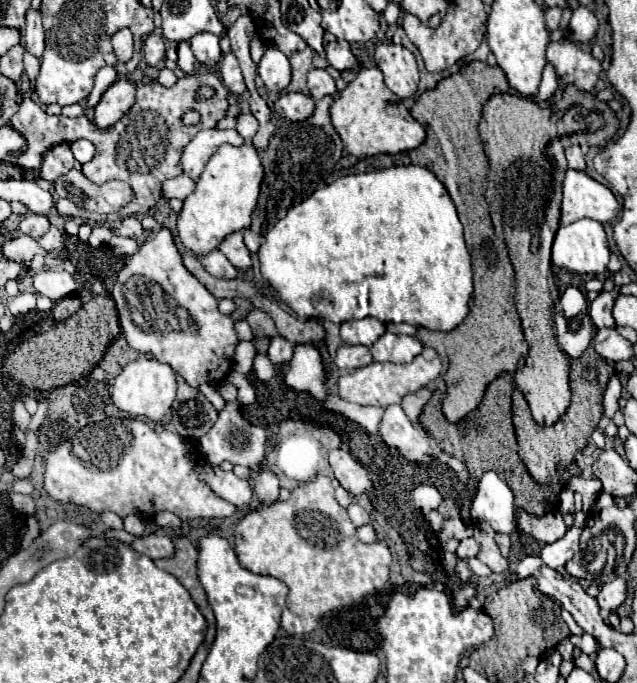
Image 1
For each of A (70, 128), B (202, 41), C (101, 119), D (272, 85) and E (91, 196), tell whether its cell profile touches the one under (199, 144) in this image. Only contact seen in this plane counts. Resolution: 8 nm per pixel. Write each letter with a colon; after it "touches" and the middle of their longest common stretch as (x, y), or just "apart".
A: touches (189, 141)
B: apart
C: apart
D: apart
E: apart

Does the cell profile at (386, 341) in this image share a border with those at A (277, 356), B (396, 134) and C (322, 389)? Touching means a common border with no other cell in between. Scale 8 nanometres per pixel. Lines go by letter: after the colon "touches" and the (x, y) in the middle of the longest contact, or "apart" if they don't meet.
A: apart
B: apart
C: apart

